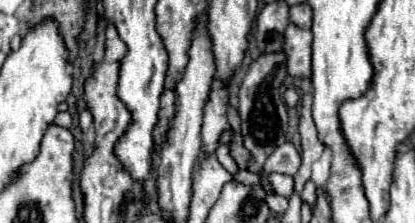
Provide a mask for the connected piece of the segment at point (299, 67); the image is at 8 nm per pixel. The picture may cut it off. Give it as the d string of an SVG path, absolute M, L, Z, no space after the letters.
M289 25L285 31L285 55L287 69L293 77L311 77L311 31L297 25Z

